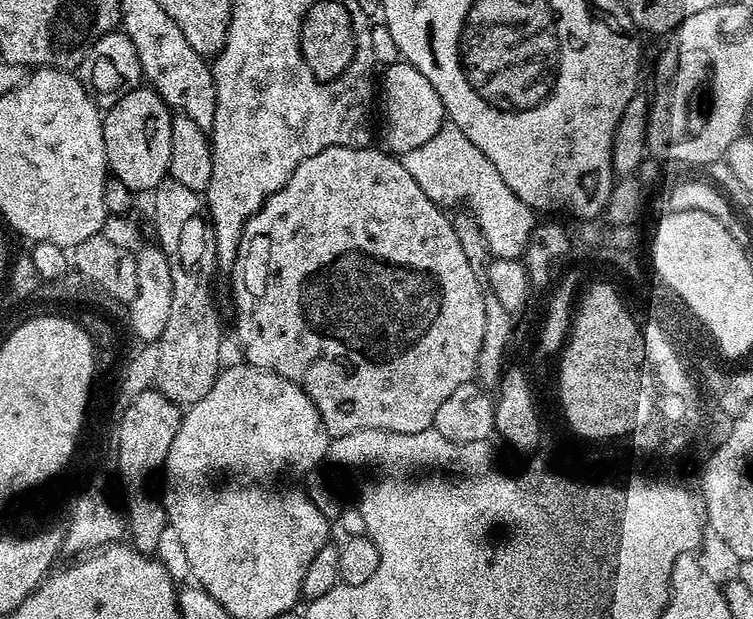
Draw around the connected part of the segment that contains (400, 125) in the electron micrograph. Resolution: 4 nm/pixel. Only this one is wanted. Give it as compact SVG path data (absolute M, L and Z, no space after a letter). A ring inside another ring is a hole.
M405 60L387 65L380 78L378 110L384 124L383 151L389 155L406 156L410 150L424 145L445 123L446 113L442 100L426 76Z

